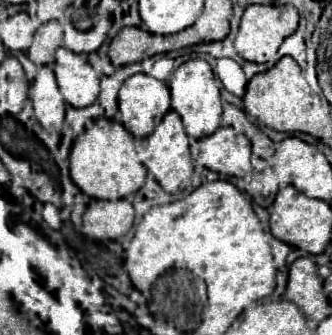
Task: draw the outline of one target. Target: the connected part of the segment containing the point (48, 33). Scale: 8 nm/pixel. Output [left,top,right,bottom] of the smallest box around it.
[28,21,62,65]

